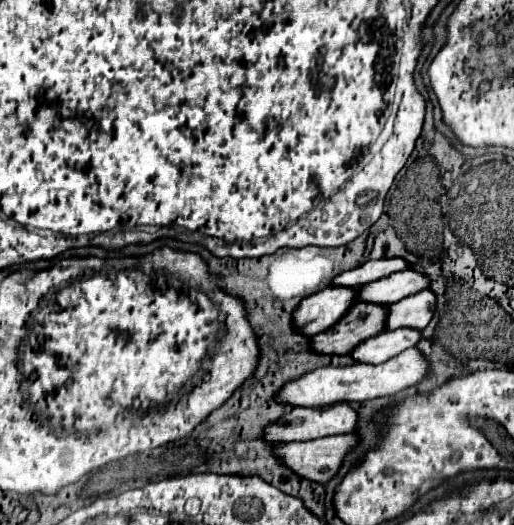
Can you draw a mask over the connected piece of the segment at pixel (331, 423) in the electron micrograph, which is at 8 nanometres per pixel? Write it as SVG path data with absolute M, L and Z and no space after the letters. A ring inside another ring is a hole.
M337 403L327 409L305 409L293 407L291 413L285 413L281 421L271 425L265 433L267 441L309 441L327 435L351 433L359 421L357 411L347 403Z

